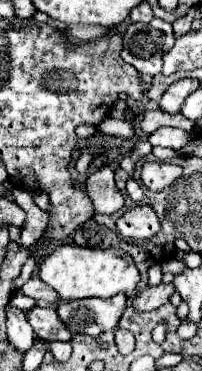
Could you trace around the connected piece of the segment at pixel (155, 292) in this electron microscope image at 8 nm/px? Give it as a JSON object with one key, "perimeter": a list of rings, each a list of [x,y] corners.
{"perimeter":[[[160,283],[156,287],[148,287],[142,293],[136,293],[132,297],[132,307],[134,307],[134,311],[140,311],[140,313],[154,311],[160,305],[164,305],[172,293],[174,293],[174,285],[172,283],[170,285]]]}

